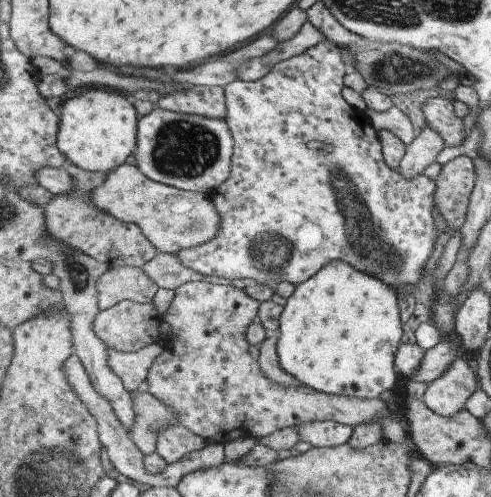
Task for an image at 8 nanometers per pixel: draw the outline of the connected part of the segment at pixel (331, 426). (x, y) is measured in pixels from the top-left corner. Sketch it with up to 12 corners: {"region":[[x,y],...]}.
{"region":[[334,420],[304,422],[301,441],[316,448],[348,444],[354,426]]}

